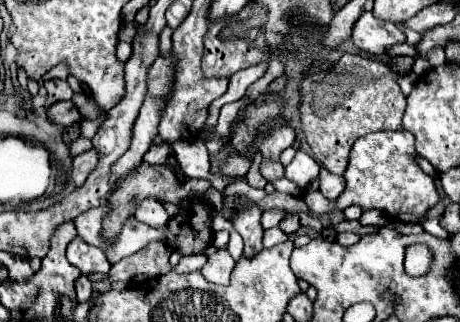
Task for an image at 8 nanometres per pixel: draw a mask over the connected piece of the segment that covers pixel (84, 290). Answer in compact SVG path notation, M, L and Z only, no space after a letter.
M80 276L78 278L78 284L76 284L76 296L80 302L86 302L90 296L92 296L92 282L88 276Z

